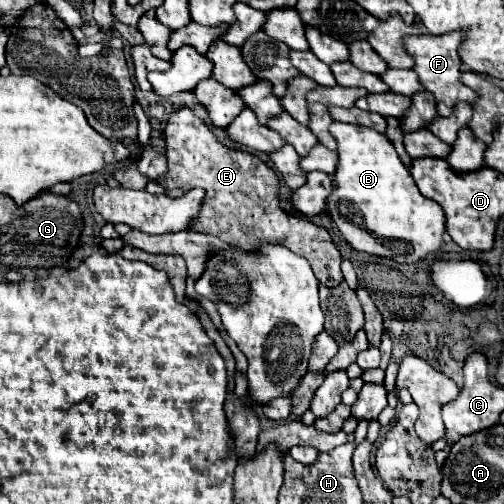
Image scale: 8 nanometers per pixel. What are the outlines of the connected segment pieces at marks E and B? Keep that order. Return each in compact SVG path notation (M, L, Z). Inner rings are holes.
M182 106L170 114L164 132L168 172L156 182L162 184L170 196L182 196L190 188L202 188L206 192L198 220L194 220L190 230L218 236L222 242L238 246L242 250L252 250L260 240L278 242L288 250L304 256L310 262L320 284L332 288L342 282L342 256L334 246L328 230L312 224L310 220L294 218L282 210L280 180L266 162L254 154L224 146L188 106Z
M334 122L330 132L338 140L340 162L334 174L334 192L326 210L342 236L360 252L410 264L436 252L444 242L446 218L440 204L420 194L410 170L402 164L386 134L356 124ZM362 222L362 226L360 226Z

